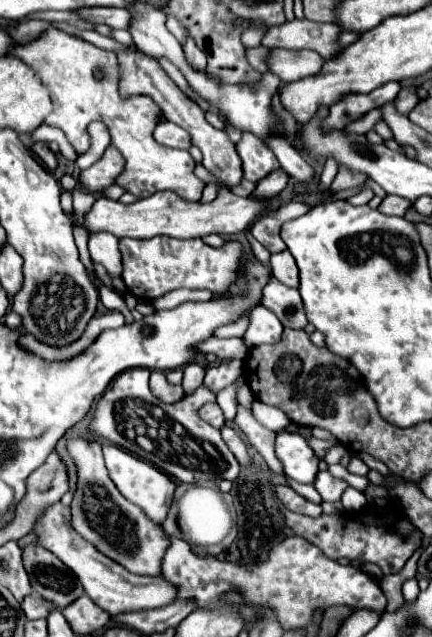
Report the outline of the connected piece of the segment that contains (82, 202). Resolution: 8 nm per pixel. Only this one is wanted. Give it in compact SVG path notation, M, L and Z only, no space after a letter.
M81 188L73 190L73 208L75 212L87 212L87 208L91 208L91 204L97 200L97 196L93 192L85 192Z

